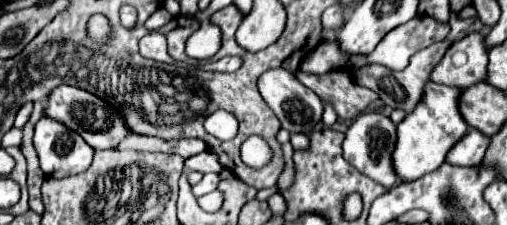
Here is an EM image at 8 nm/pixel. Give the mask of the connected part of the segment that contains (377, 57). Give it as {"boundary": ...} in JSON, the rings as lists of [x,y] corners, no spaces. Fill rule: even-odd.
{"boundary":[[[422,16],[422,18],[412,18],[406,24],[400,24],[398,28],[390,30],[374,48],[374,52],[370,52],[368,56],[356,58],[354,66],[350,68],[362,68],[366,64],[382,64],[388,66],[392,70],[404,70],[408,66],[408,60],[414,52],[444,40],[450,32],[449,24],[436,22],[430,16]]]}

